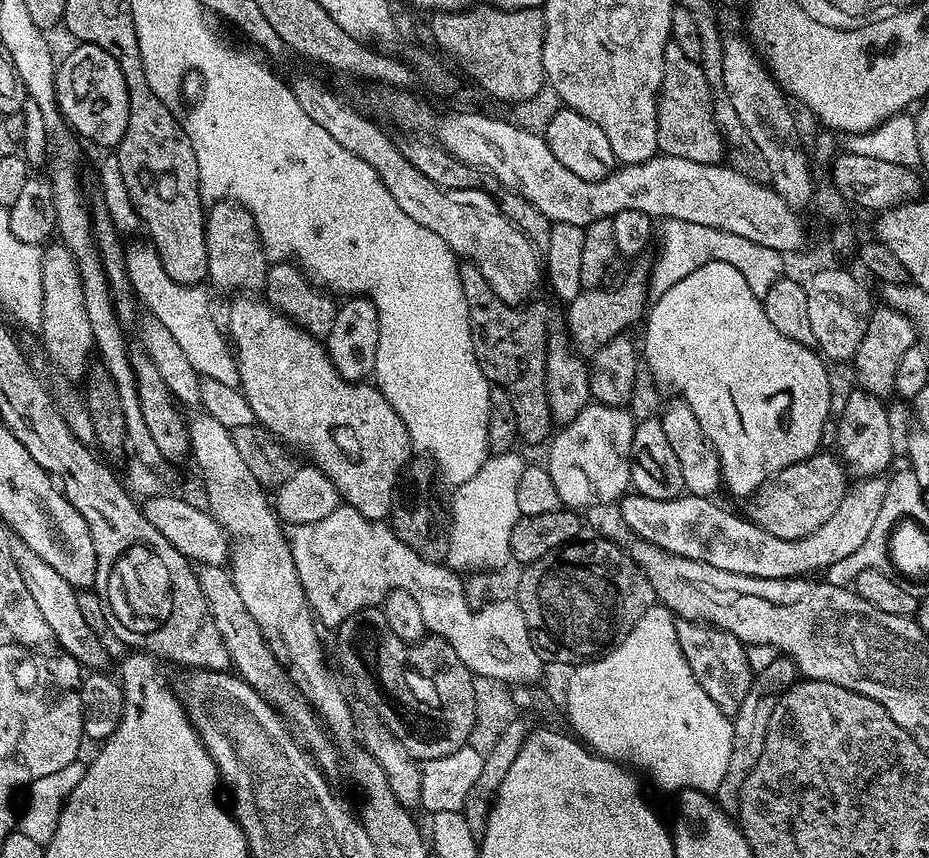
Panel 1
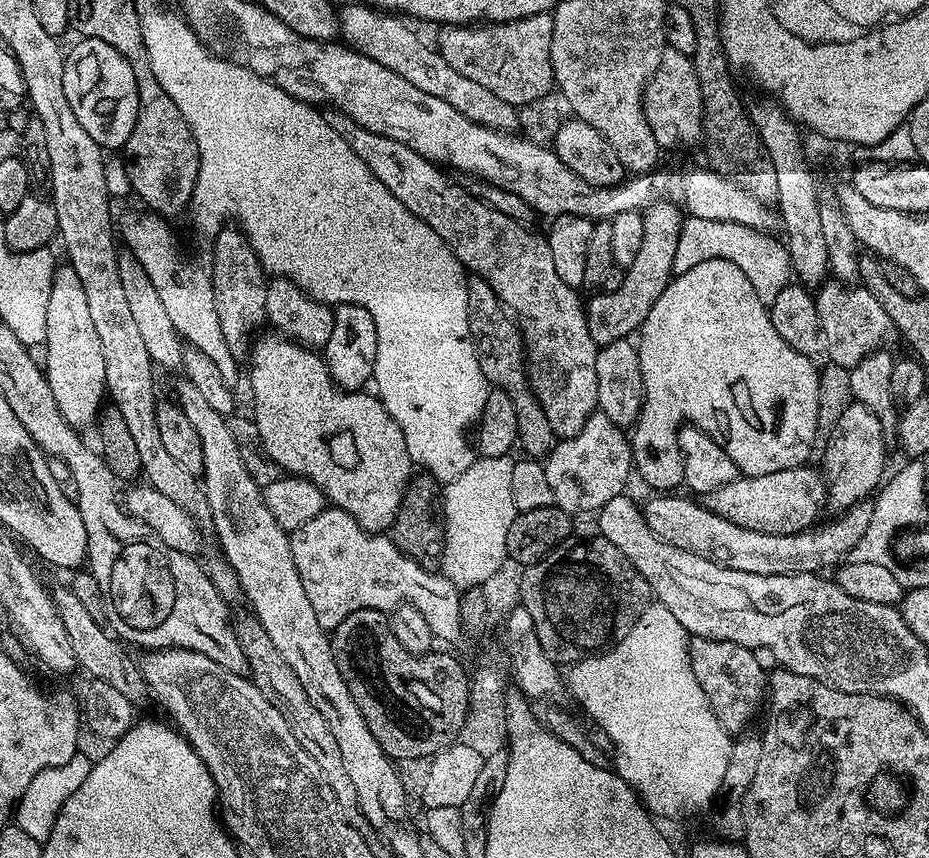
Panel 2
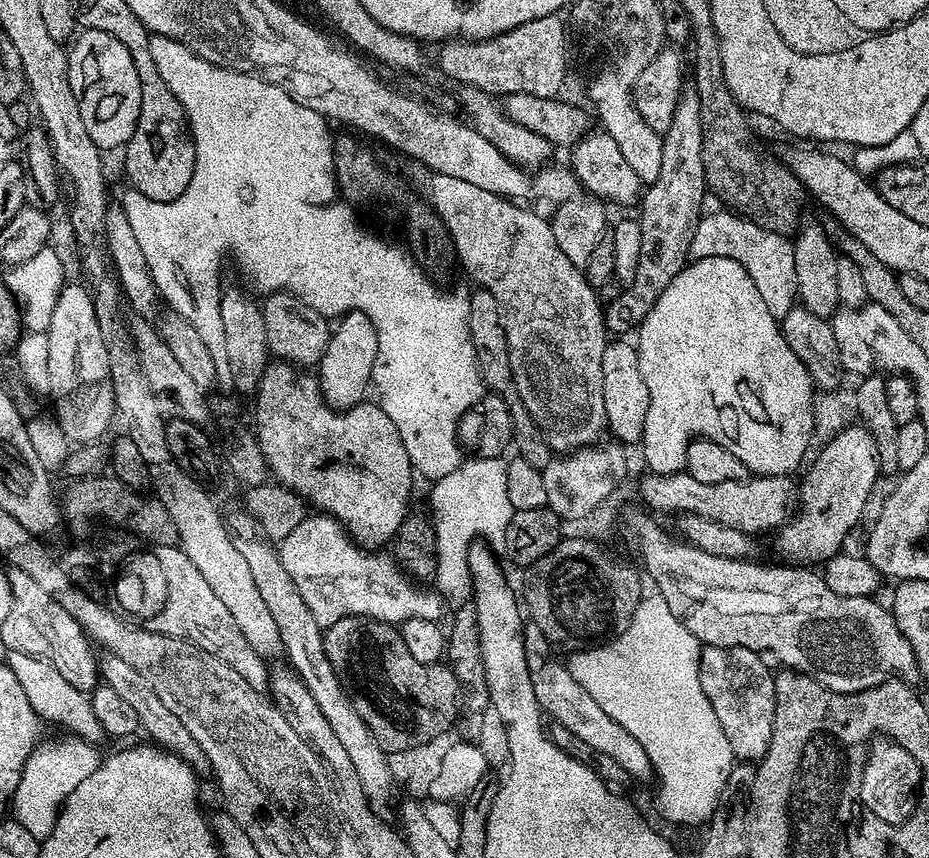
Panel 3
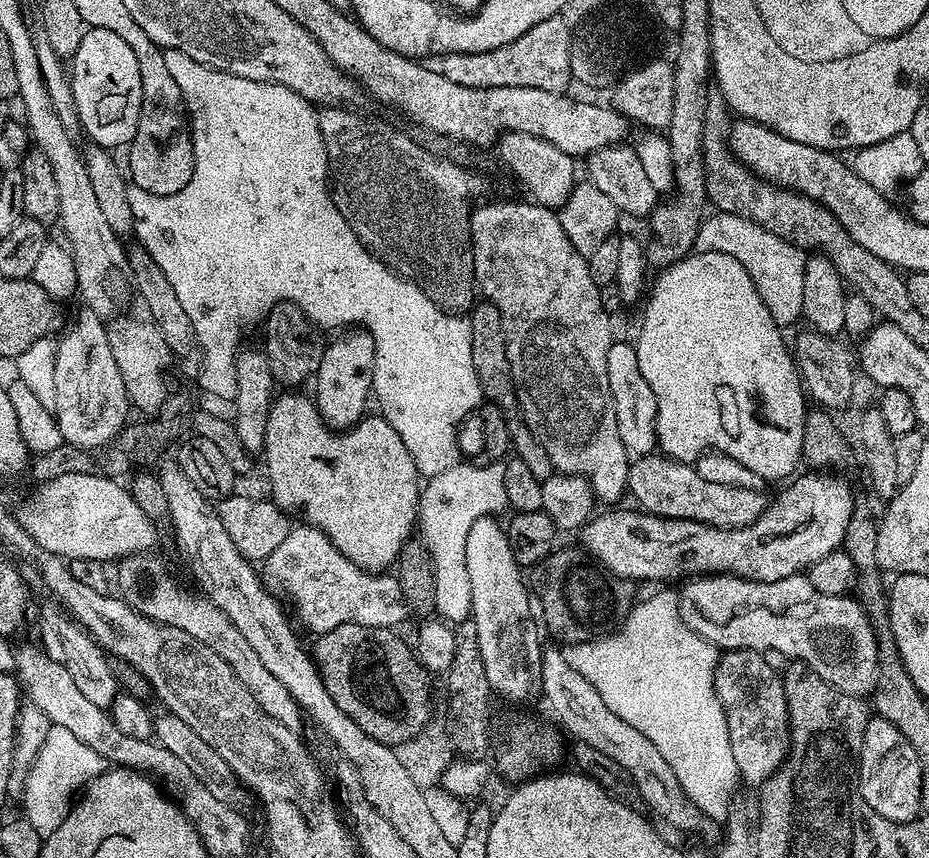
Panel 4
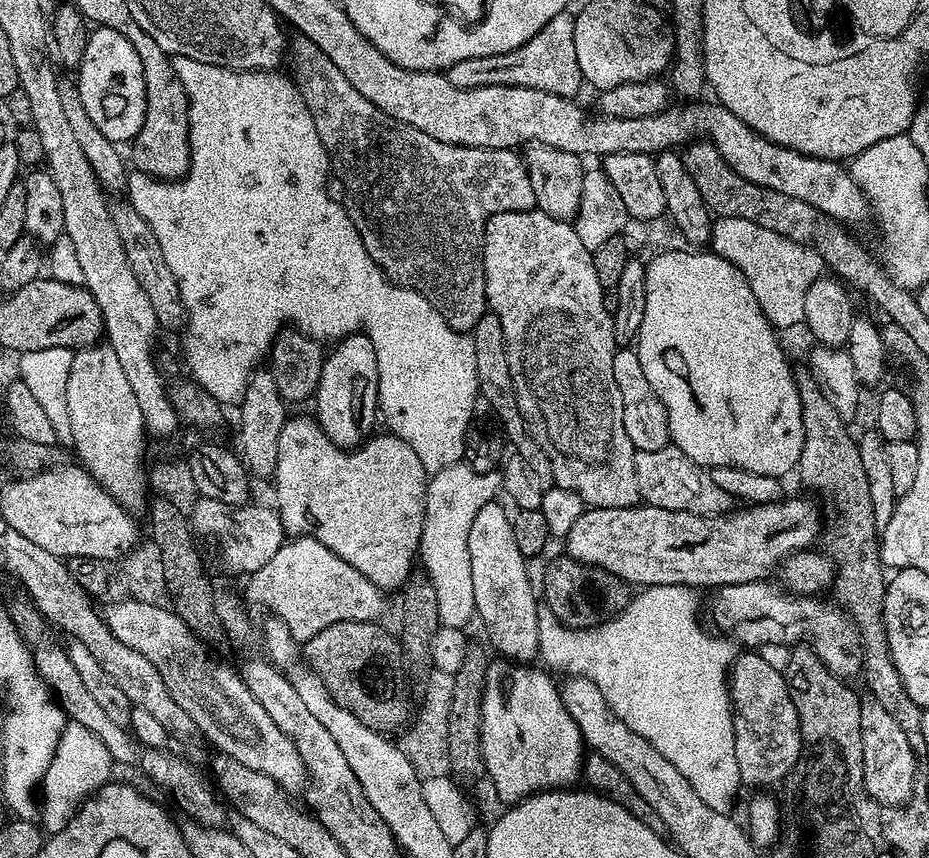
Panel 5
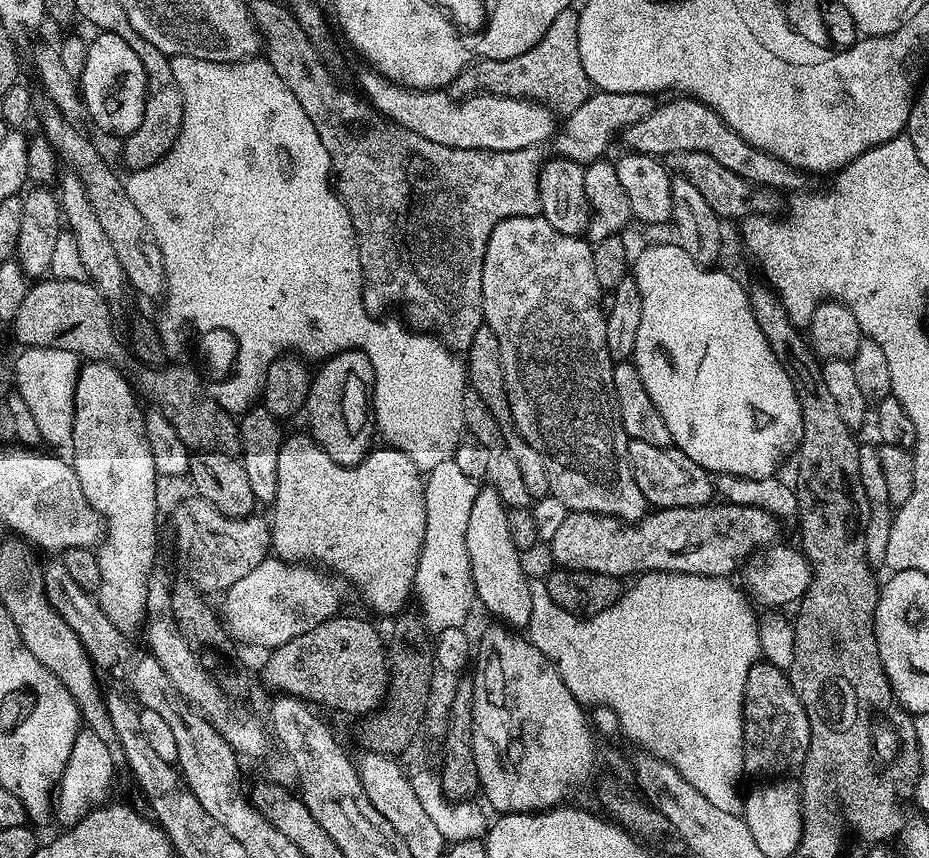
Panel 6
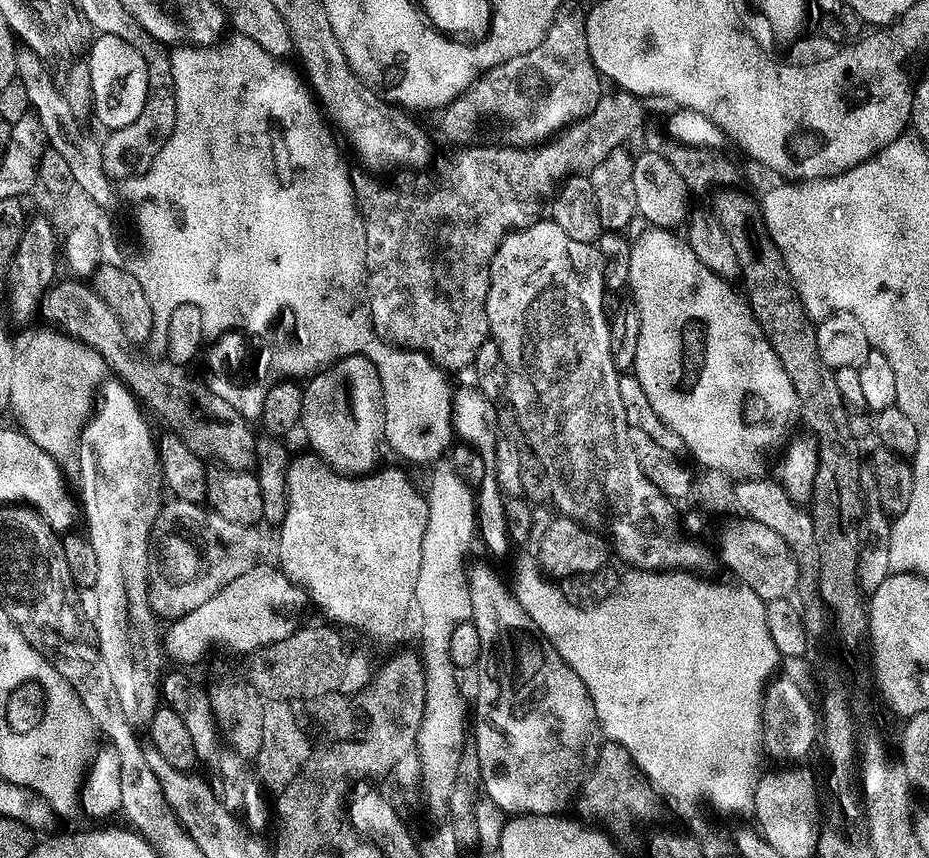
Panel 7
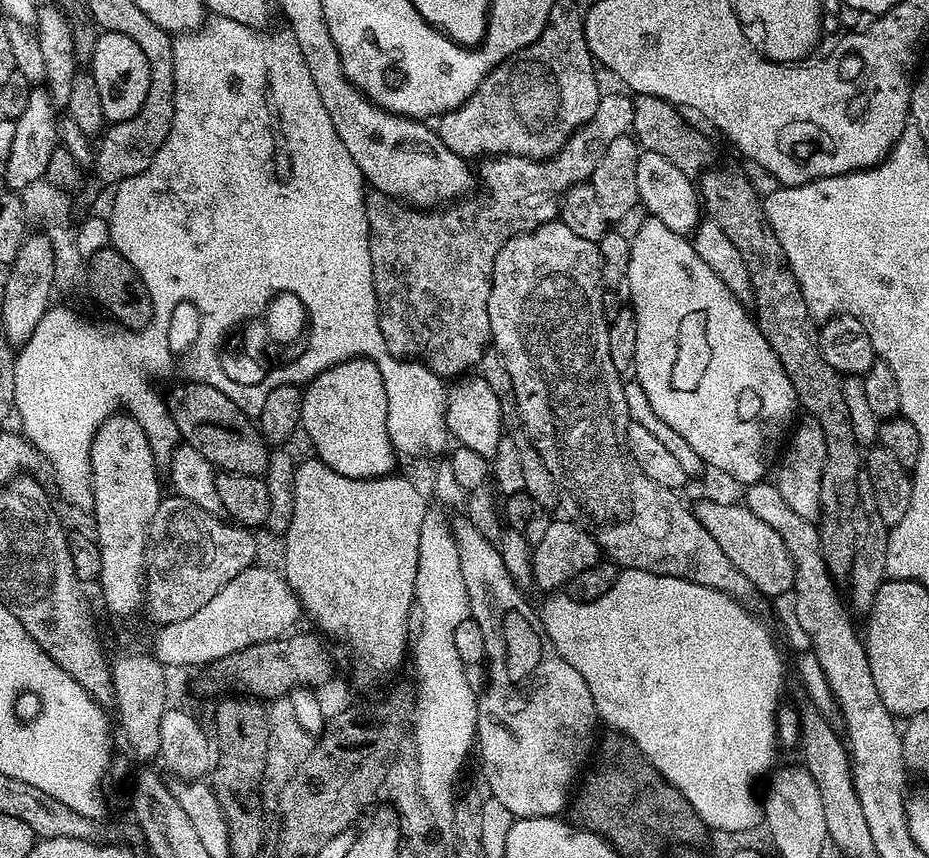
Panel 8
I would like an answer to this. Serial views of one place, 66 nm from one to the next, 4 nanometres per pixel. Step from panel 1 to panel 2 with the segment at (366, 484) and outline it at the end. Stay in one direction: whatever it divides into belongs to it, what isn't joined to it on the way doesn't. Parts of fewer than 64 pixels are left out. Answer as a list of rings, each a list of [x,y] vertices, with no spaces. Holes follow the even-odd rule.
[[[261,335],[251,345],[250,361],[252,360],[252,369],[248,372],[248,380],[252,383],[252,411],[250,412],[256,421],[264,452],[285,473],[301,476],[310,482],[314,482],[314,486],[318,486],[318,490],[322,490],[325,501],[331,507],[346,510],[346,514],[350,514],[350,518],[354,518],[354,522],[358,522],[358,526],[362,526],[367,532],[387,533],[398,514],[398,506],[402,502],[404,492],[408,489],[408,481],[414,475],[414,465],[409,462],[408,456],[404,456],[404,440],[400,440],[400,432],[396,432],[396,424],[392,424],[392,420],[388,420],[388,416],[384,416],[385,408],[380,408],[380,404],[376,404],[376,397],[371,391],[339,388],[330,378],[328,367],[324,364],[324,357],[319,351],[305,348],[304,345],[298,344],[295,340],[290,340],[286,336],[271,335],[264,337]]]

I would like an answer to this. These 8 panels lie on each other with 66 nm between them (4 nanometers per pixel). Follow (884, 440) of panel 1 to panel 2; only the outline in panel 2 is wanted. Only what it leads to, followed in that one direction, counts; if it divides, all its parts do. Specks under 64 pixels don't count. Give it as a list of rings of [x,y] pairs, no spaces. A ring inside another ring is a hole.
[[[855,402],[840,412],[832,424],[832,433],[824,444],[824,468],[822,475],[826,485],[826,504],[829,509],[843,510],[871,497],[885,479],[884,463],[888,460],[889,449],[884,443],[884,431],[878,418],[866,410],[866,406]]]

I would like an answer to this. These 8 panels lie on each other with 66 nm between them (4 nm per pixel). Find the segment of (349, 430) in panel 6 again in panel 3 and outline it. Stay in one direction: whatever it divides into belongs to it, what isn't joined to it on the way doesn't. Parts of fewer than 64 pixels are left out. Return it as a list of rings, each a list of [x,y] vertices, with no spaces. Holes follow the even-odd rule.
[[[346,312],[339,317],[330,342],[326,346],[326,354],[322,354],[318,365],[320,392],[324,401],[331,408],[353,408],[365,399],[364,387],[369,387],[374,362],[378,358],[378,334],[374,330],[374,322],[361,312]]]

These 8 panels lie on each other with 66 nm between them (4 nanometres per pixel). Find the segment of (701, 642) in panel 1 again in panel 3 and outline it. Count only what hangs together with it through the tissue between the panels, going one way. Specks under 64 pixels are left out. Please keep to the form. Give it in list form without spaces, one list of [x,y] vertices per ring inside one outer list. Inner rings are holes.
[[[704,646],[700,649],[702,690],[706,698],[710,698],[710,706],[714,706],[714,718],[718,718],[718,726],[722,726],[722,734],[726,734],[726,742],[730,742],[733,757],[740,762],[759,762],[772,741],[774,710],[776,709],[776,695],[774,694],[776,676],[768,669],[767,662],[769,663],[761,653],[752,652],[749,648]]]

